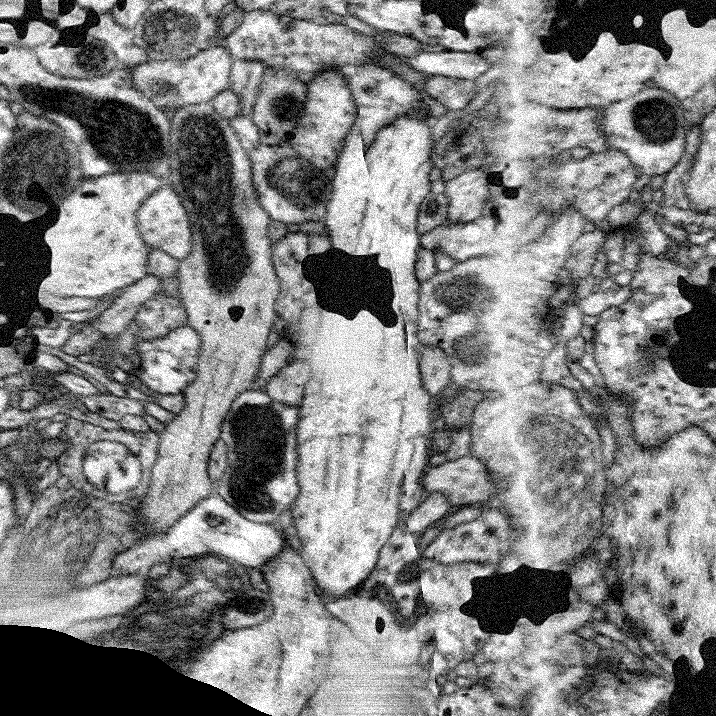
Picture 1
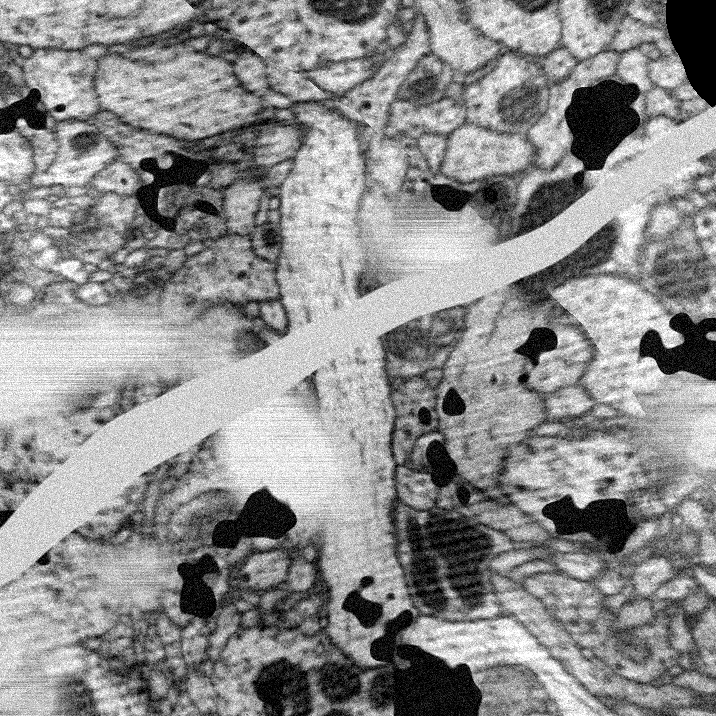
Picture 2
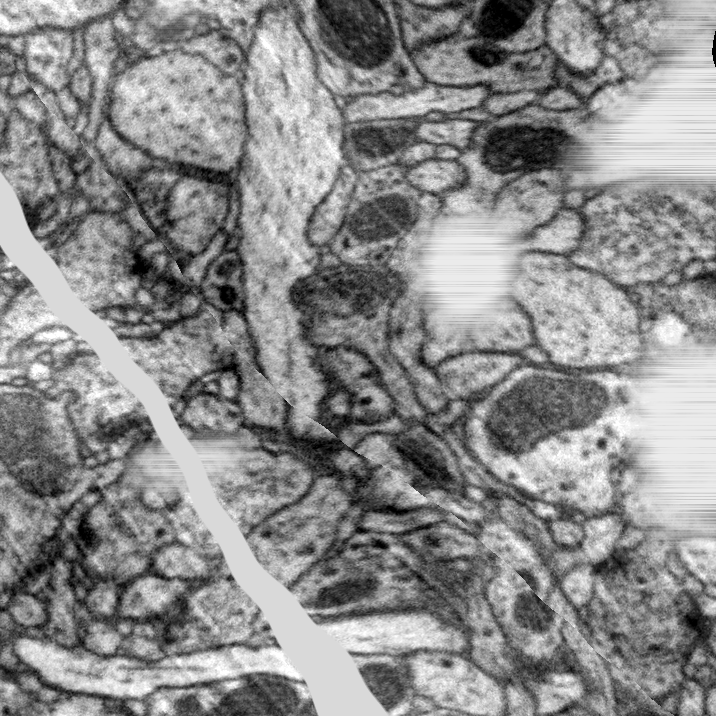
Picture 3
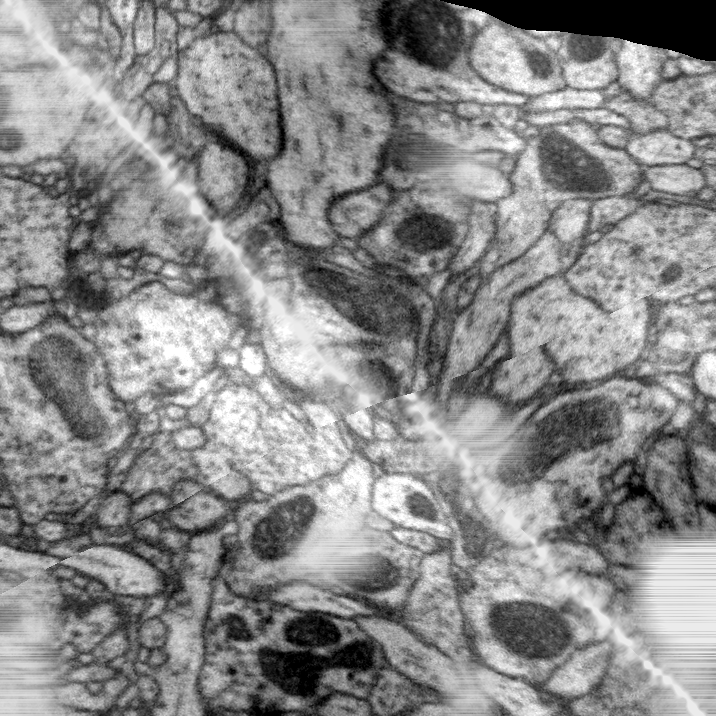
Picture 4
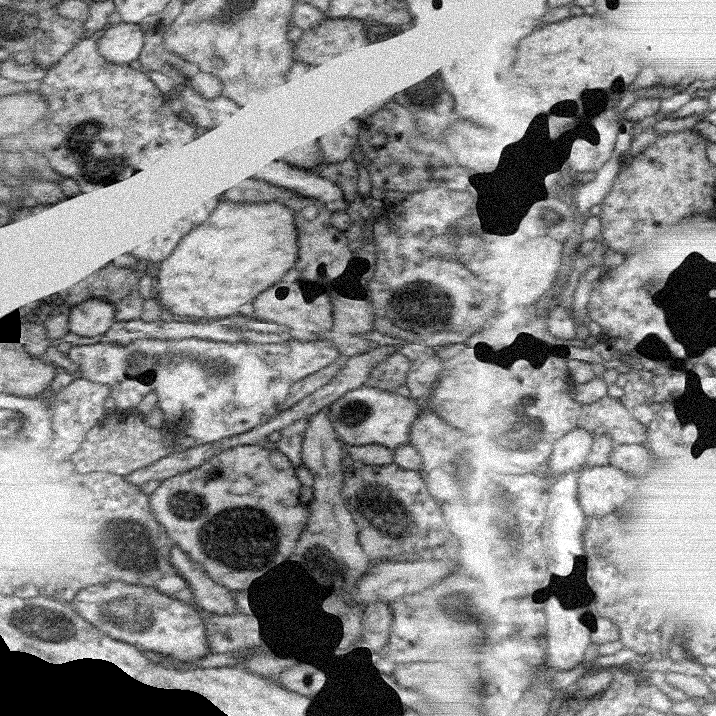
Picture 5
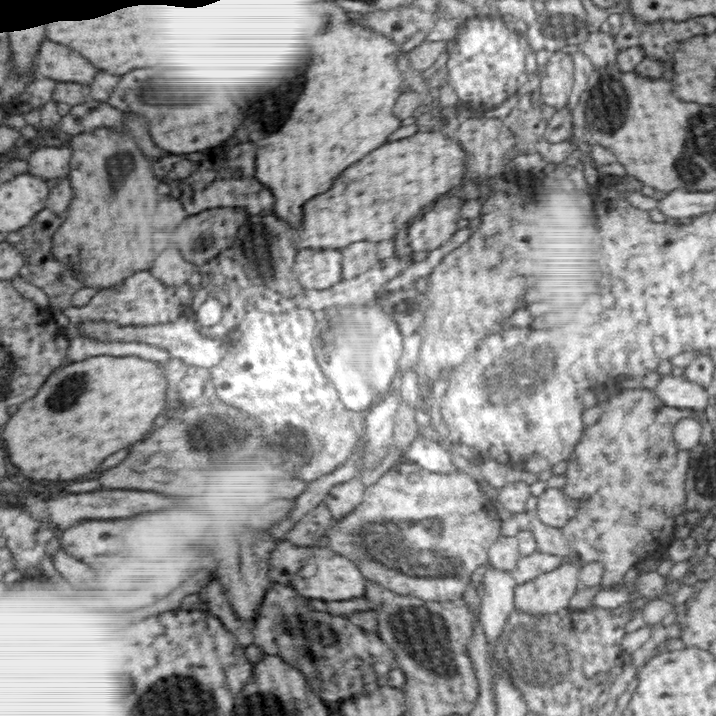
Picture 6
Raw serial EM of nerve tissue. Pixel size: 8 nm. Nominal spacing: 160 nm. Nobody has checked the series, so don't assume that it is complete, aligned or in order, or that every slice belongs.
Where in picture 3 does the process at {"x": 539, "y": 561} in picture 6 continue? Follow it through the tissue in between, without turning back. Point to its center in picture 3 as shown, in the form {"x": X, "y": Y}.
{"x": 61, "y": 625}

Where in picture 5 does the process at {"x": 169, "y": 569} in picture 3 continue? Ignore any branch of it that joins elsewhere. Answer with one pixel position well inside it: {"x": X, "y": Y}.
{"x": 573, "y": 448}

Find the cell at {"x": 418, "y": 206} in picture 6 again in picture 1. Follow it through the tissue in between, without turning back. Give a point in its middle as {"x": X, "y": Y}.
{"x": 606, "y": 55}

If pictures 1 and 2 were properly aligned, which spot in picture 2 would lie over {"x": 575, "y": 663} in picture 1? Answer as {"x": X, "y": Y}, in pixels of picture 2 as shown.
{"x": 148, "y": 677}

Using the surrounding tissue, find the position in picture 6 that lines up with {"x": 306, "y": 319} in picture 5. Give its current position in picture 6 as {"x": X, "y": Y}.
{"x": 169, "y": 476}

